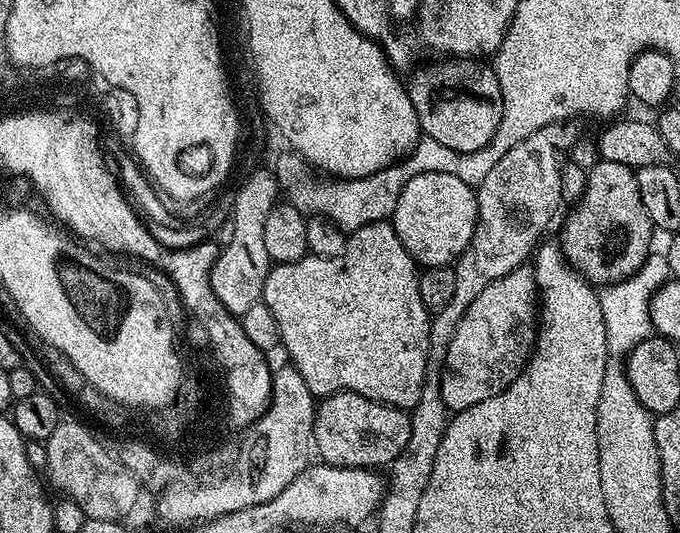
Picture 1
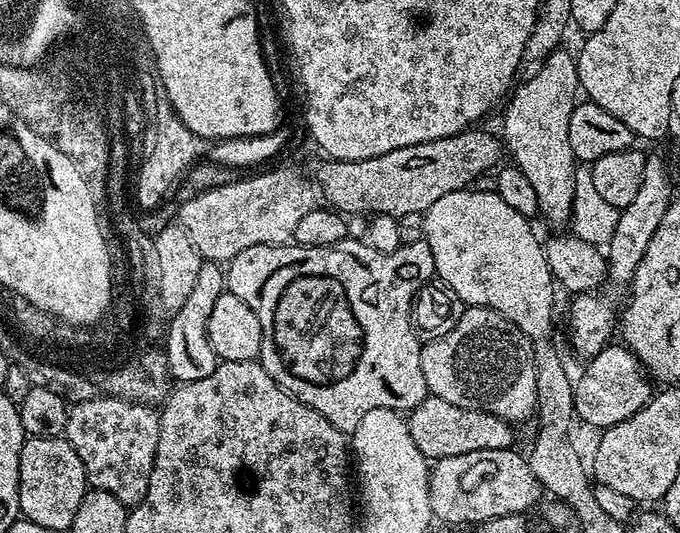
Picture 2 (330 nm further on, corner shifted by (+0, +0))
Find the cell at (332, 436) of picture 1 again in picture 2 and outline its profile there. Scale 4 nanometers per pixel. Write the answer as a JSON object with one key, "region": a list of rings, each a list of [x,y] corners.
{"region":[[[428,395],[423,402],[406,416],[410,438],[414,438],[414,446],[422,450],[429,462],[442,458],[454,458],[458,454],[470,454],[470,450],[502,450],[513,447],[513,425],[494,414],[486,414],[482,410],[470,410],[462,406],[454,406],[454,402],[445,402],[442,398]]]}

